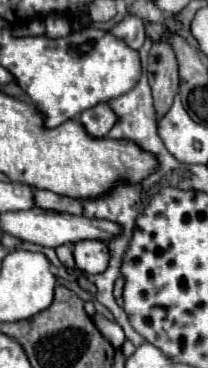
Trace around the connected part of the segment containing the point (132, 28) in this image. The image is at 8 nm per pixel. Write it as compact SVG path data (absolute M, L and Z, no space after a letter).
M128 16L126 20L122 20L114 30L110 30L114 36L122 38L128 42L130 48L140 48L146 40L146 28L144 28L144 20L140 20L138 16Z

